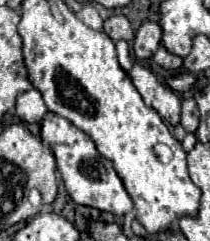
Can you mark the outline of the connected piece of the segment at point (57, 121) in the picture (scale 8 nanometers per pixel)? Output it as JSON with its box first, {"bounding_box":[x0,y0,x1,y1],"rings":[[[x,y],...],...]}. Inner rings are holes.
{"bounding_box":[41,111,133,215],"rings":[[[47,111],[41,121],[41,139],[53,149],[57,159],[57,169],[63,177],[65,189],[77,205],[95,207],[101,211],[109,211],[113,215],[125,215],[133,209],[133,201],[125,191],[123,181],[119,179],[115,169],[107,169],[107,161],[99,155],[95,141],[81,129],[77,129],[69,119]]]}

